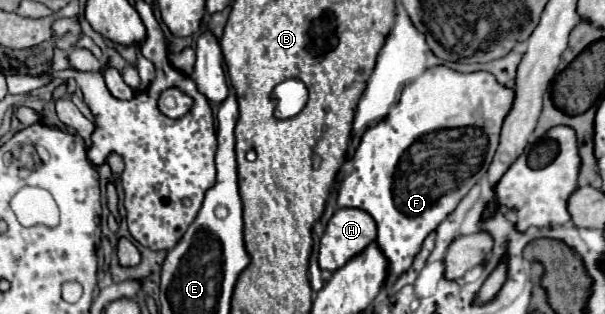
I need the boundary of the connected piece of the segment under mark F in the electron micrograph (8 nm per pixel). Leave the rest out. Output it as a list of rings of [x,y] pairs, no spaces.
[[[440,64],[426,68],[416,80],[404,86],[388,116],[364,132],[360,146],[354,152],[354,168],[340,186],[338,206],[360,208],[376,220],[376,244],[388,260],[386,286],[392,286],[396,278],[412,266],[412,260],[420,252],[424,238],[484,176],[494,158],[500,126],[508,114],[508,108],[512,106],[512,100],[514,92],[500,86],[490,72],[464,74]]]

